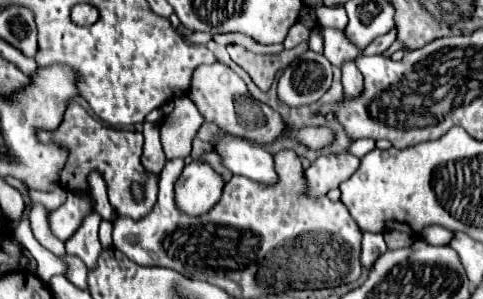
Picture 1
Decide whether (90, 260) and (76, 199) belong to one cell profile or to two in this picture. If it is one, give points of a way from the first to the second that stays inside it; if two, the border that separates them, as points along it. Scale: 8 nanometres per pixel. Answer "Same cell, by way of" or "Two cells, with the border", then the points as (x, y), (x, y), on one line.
Two cells, with the border (64, 243), (77, 232), (83, 225), (83, 220), (94, 211)

